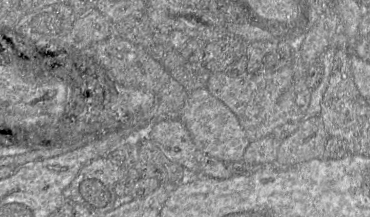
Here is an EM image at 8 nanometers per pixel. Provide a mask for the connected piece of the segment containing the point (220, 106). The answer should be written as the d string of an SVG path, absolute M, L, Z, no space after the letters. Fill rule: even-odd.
M206 87L188 93L179 112L179 119L188 129L201 154L226 163L242 160L251 142L236 115L222 101L214 97Z

